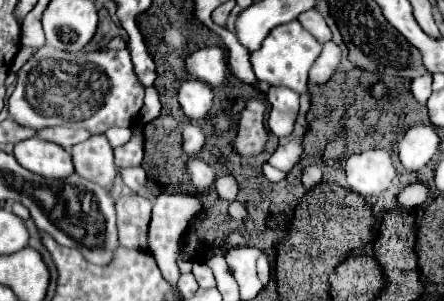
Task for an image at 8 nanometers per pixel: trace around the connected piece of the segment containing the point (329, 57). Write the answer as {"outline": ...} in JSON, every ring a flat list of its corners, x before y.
{"outline":[[332,41,325,42,319,58,309,71,307,83,315,85,326,83,339,70,339,64,341,64,341,48]]}

